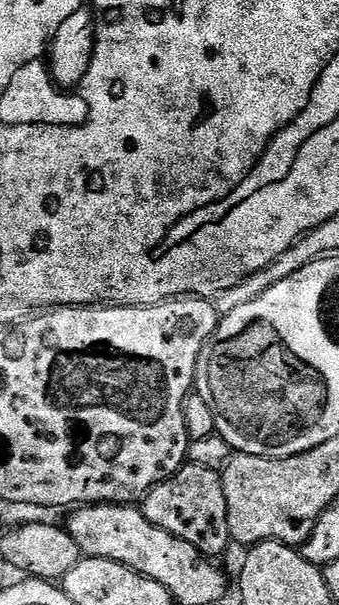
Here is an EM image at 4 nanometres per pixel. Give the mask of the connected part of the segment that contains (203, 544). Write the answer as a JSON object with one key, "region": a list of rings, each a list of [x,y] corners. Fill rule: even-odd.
{"region":[[[187,464],[166,482],[152,488],[141,503],[142,515],[156,528],[164,528],[180,540],[188,540],[211,560],[232,546],[228,528],[228,504],[224,500],[221,473],[195,464]]]}

